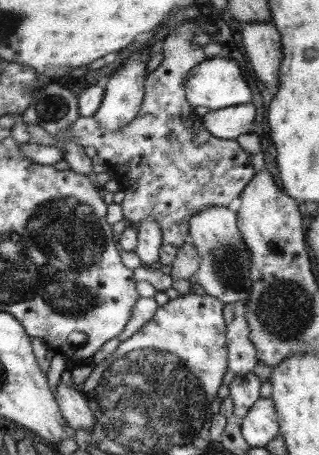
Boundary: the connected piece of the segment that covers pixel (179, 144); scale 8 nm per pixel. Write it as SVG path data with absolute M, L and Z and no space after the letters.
M185 22L181 26L179 24L175 26L160 42L163 59L156 68L145 75L144 97L129 124L123 124L123 127L116 132L106 132L97 126L94 116L77 117L77 120L73 120L71 126L63 132L65 139L73 139L82 147L93 146L97 151L97 158L109 166L119 184L119 189L125 195L119 206L123 218L129 221L129 225L136 227L148 219L157 224L161 234L159 265L169 266L177 254L177 248L188 242L189 217L205 206L227 207L231 200L240 196L243 188L254 176L251 157L245 154L238 143L225 142L207 132L203 127L202 116L195 113L194 107L184 96L183 77L206 58L201 46L192 42L192 37L197 32L199 32L197 26Z

